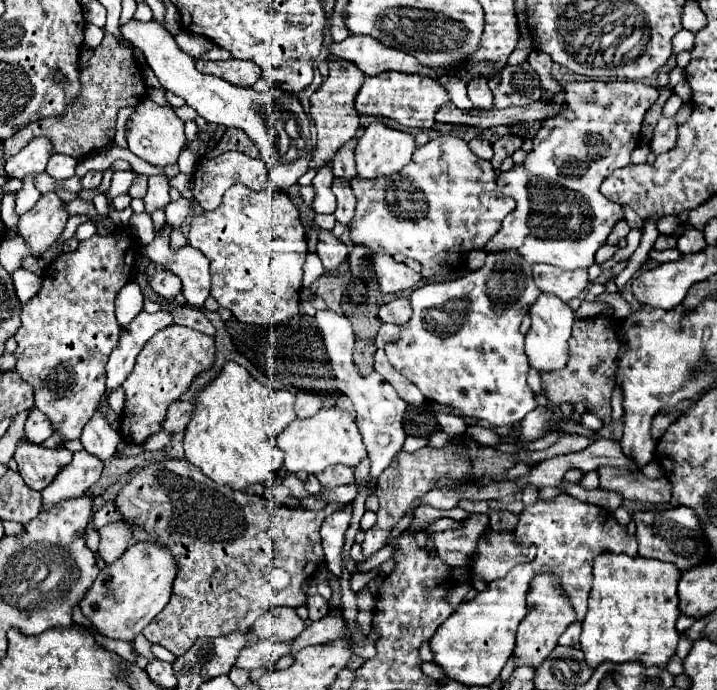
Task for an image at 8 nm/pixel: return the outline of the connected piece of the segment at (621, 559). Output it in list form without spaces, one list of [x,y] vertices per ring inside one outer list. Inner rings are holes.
[[[602,552],[594,558],[594,586],[588,596],[588,614],[582,620],[580,646],[586,654],[588,666],[596,668],[604,660],[610,662],[630,662],[640,660],[648,666],[666,666],[670,656],[676,652],[680,632],[676,630],[676,620],[680,616],[676,586],[682,572],[672,562],[662,562],[656,558],[626,556]]]

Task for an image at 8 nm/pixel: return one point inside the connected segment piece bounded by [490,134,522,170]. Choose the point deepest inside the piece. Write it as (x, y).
(505, 145)

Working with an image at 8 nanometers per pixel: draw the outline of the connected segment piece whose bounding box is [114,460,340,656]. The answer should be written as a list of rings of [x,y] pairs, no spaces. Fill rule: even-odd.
[[[162,460],[148,464],[118,492],[114,504],[120,510],[122,520],[130,526],[134,540],[166,546],[178,564],[170,602],[142,630],[150,642],[162,644],[174,656],[188,652],[198,638],[218,638],[228,636],[236,630],[250,630],[252,624],[272,606],[284,604],[296,608],[298,604],[304,604],[306,596],[300,592],[300,584],[310,578],[316,566],[324,560],[320,526],[326,516],[340,508],[326,506],[318,512],[306,510],[302,506],[288,508],[268,500],[266,496],[246,494],[232,490],[230,486],[216,484],[206,474],[202,474],[200,468],[192,466],[186,460]],[[268,566],[284,568],[292,576],[290,586],[280,592],[272,592],[268,582],[262,578],[264,568]]]

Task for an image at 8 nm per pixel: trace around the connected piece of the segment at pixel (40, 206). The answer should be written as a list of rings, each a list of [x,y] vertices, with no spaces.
[[[44,194],[36,206],[20,216],[18,234],[28,242],[34,256],[42,252],[62,234],[68,220],[66,204],[58,194]]]

